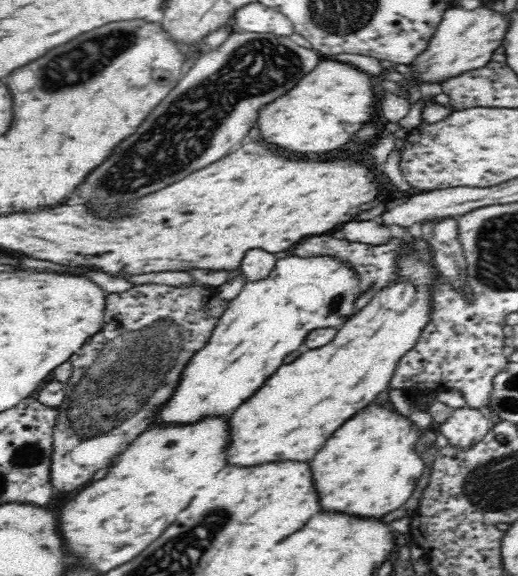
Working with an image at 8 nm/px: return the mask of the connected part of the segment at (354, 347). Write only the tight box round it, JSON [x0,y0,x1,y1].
[229,236,439,466]

